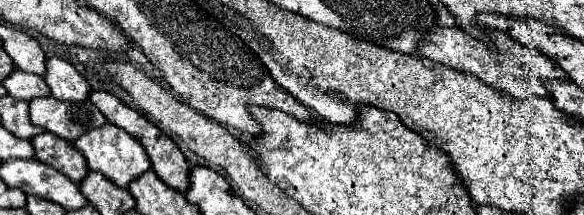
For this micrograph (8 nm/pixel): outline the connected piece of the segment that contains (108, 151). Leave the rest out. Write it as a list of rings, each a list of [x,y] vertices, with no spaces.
[[[110,122],[98,130],[86,132],[84,136],[80,136],[74,142],[74,146],[84,154],[90,170],[104,174],[108,180],[112,180],[120,188],[128,188],[128,184],[132,180],[136,180],[138,176],[142,176],[144,172],[148,172],[152,168],[152,162],[150,162],[148,154],[144,152],[142,144],[134,136],[130,136],[126,130],[122,130]]]

